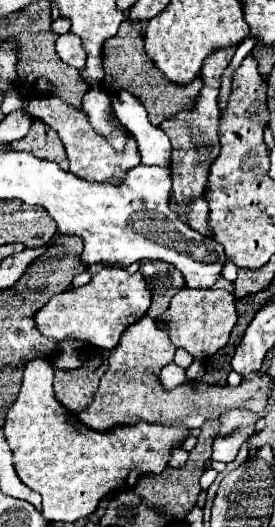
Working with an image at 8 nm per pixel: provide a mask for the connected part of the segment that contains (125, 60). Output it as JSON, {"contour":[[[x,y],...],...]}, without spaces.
{"contour":[[[123,20],[119,26],[119,32],[109,38],[103,44],[103,68],[105,76],[101,80],[101,90],[105,90],[109,96],[115,96],[117,92],[131,92],[143,106],[147,108],[149,120],[159,126],[163,120],[175,116],[183,108],[193,108],[195,98],[199,98],[199,90],[203,88],[203,80],[197,78],[197,82],[191,82],[187,86],[175,86],[163,78],[163,74],[151,64],[143,50],[143,38],[141,38],[141,28],[133,26],[129,20]]]}

